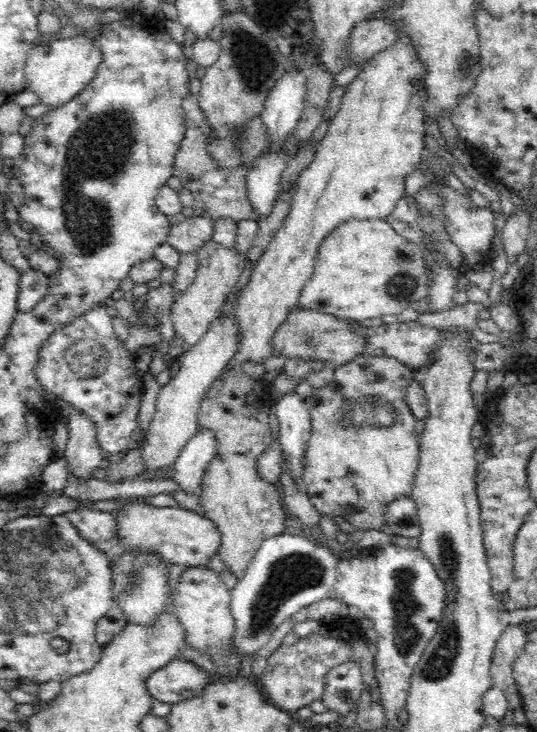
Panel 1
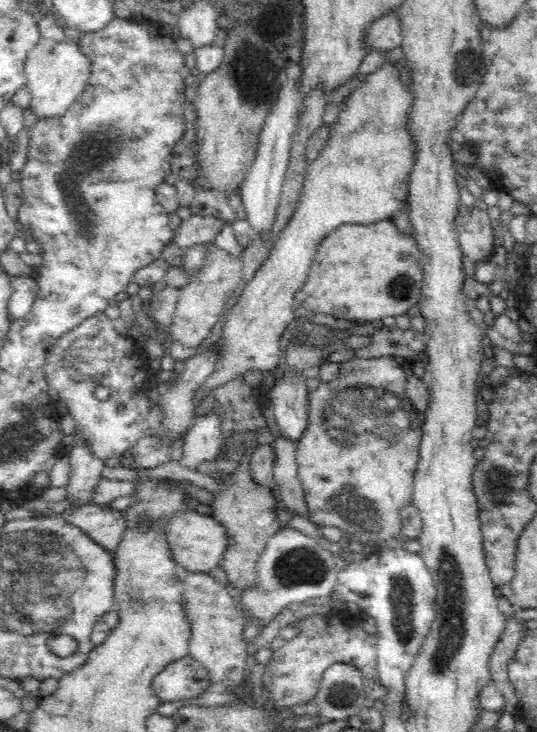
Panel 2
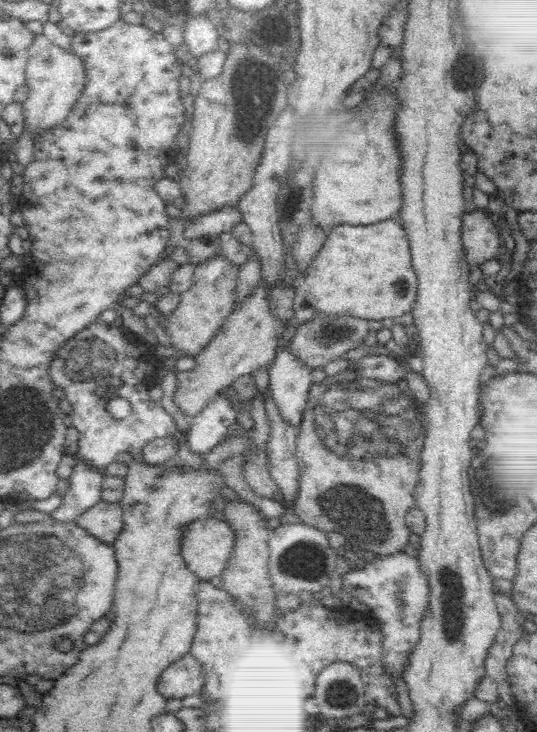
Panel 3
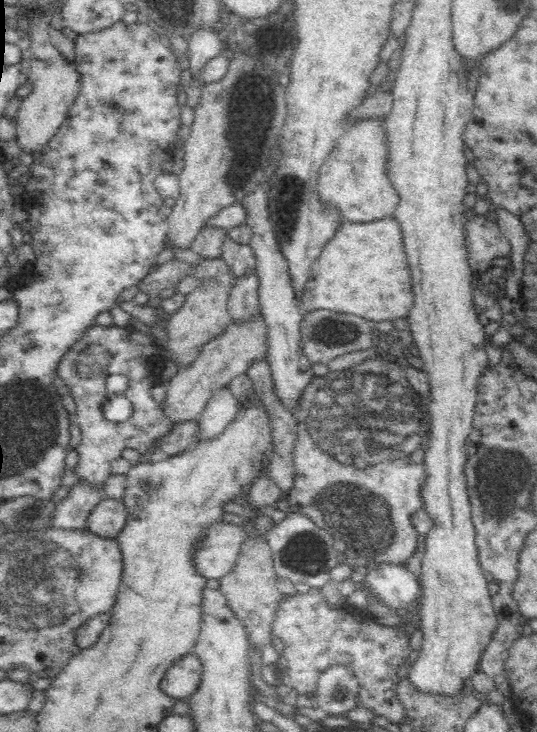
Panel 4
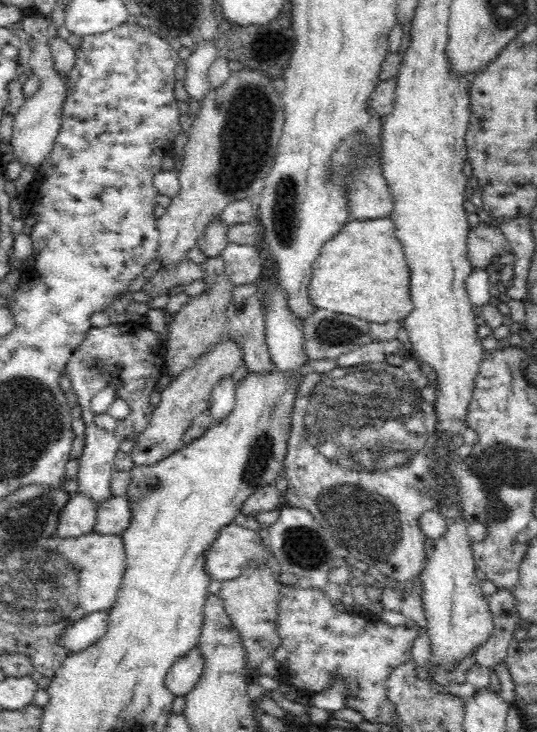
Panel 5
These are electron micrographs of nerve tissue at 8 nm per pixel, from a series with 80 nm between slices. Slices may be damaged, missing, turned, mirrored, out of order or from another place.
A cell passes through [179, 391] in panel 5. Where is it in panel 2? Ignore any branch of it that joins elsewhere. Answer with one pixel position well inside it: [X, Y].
[362, 177]

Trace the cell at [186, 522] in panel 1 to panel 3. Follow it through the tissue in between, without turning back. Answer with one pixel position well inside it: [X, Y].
[207, 545]

